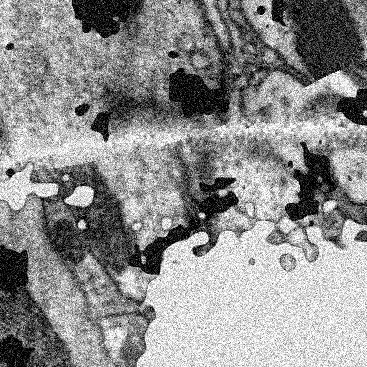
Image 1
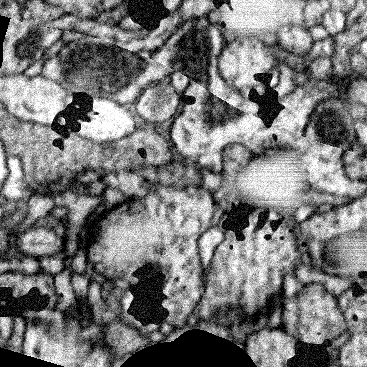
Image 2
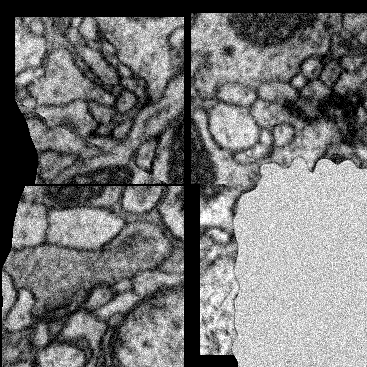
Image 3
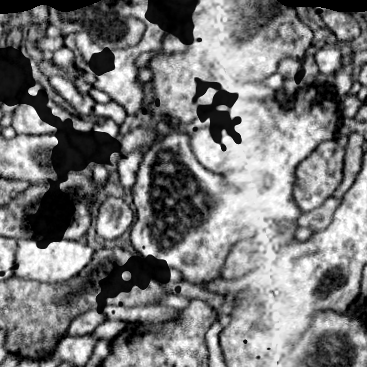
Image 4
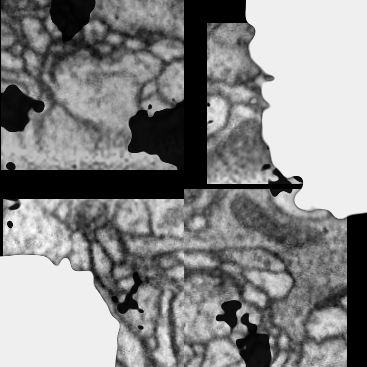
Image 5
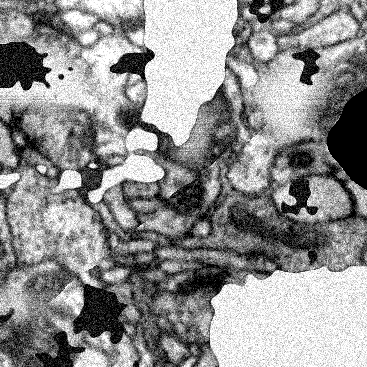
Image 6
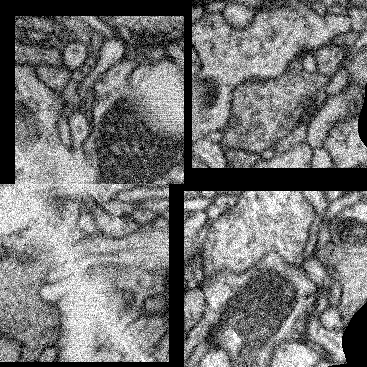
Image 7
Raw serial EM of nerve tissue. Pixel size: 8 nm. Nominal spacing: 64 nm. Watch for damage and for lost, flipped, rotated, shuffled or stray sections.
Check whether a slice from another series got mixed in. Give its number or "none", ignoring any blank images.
1

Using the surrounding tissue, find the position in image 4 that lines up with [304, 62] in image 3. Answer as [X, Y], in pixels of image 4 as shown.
[281, 58]

